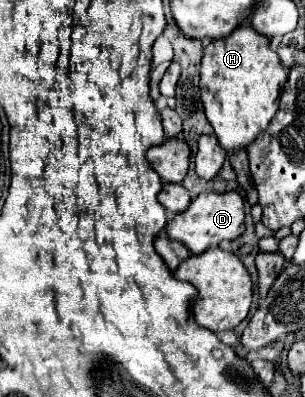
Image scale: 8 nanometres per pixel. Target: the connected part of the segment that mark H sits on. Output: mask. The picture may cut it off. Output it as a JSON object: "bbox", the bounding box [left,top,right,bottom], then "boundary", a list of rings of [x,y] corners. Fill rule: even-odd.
{"bbox":[195,26,287,180],"boundary":[[[239,26],[237,32],[231,32],[231,36],[211,40],[205,46],[199,72],[199,90],[205,116],[219,140],[213,134],[199,138],[195,170],[199,178],[211,180],[221,170],[227,152],[247,148],[255,136],[269,126],[269,120],[279,108],[279,92],[287,80],[287,70],[283,68],[279,56],[269,48],[269,40],[265,36],[251,26]]]}

